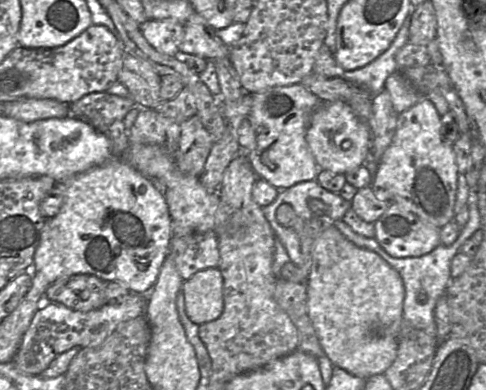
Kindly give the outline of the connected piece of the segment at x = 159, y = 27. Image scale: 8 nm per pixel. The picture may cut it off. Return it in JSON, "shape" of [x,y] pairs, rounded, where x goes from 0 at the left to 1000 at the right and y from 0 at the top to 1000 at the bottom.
{"shape":[[[360,49],[300,51],[288,77],[300,105],[325,133],[370,144],[368,115],[379,97],[379,69]]]}

